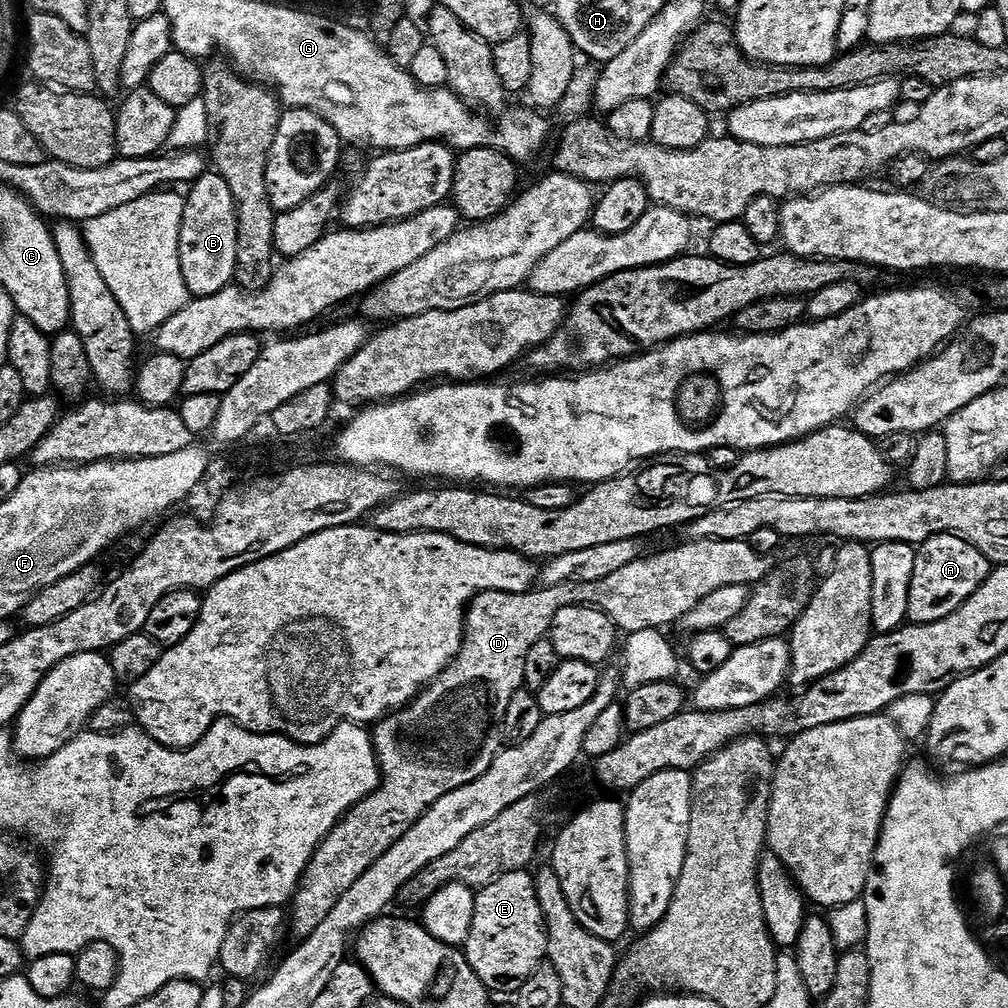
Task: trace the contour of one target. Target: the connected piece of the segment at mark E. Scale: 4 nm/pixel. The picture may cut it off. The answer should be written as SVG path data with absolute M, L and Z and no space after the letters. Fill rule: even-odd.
M531 871L502 873L476 892L474 922L462 951L474 974L492 994L519 992L530 974L545 963L548 929L544 927L544 911L536 897L536 881Z

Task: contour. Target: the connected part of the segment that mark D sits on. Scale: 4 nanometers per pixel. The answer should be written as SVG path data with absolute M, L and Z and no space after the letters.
M689 539L687 543L668 548L665 552L656 552L653 556L641 555L638 560L601 581L540 586L527 592L479 592L468 605L464 617L464 644L456 659L407 708L393 711L371 729L372 745L376 747L382 779L365 800L353 806L333 826L313 854L312 861L304 871L303 881L290 901L290 932L296 938L314 934L314 930L326 922L326 914L338 906L338 898L342 898L342 894L346 894L346 890L350 890L350 886L354 886L354 882L362 878L362 874L378 858L382 858L428 808L434 806L443 795L468 784L468 767L479 758L492 732L492 723L495 720L497 723L503 717L506 706L510 706L510 698L524 688L524 667L530 646L549 635L554 614L558 614L558 610L575 604L587 604L605 612L624 634L651 628L664 630L667 624L675 620L676 623L683 621L684 616L690 614L690 610L694 610L702 598L710 598L714 590L722 590L722 586L754 586L766 578L770 570L769 557L754 550L747 540Z

